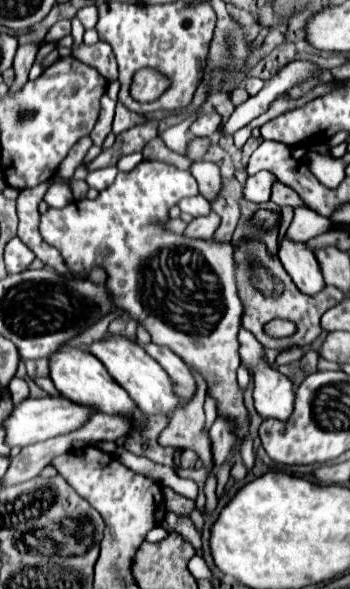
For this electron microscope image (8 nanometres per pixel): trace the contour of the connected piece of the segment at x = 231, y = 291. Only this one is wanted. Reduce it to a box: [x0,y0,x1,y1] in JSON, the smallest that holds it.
[39,160,247,440]

